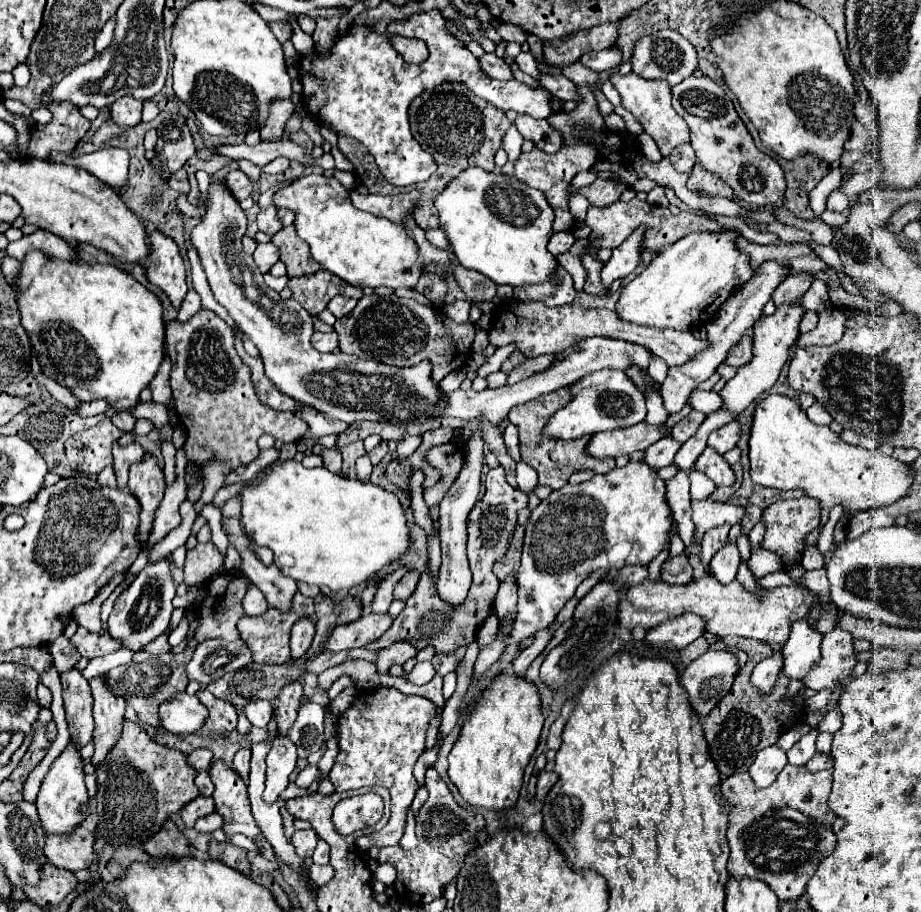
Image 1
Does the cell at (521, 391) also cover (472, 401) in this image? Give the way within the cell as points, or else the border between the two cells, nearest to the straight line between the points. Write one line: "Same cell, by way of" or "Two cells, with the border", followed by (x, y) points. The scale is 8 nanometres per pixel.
Same cell, by way of (496, 404)

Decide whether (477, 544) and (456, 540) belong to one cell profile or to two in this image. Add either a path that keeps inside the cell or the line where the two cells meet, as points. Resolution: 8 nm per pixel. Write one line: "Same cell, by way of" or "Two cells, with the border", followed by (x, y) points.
Two cells, with the border (466, 598), (472, 585), (472, 573), (470, 572), (467, 557), (467, 521), (473, 505), (476, 505), (480, 496)

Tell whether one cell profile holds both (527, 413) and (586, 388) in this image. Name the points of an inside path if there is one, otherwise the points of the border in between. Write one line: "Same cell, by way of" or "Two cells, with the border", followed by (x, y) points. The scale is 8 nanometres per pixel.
Two cells, with the border (569, 387), (573, 394), (573, 400), (569, 401), (569, 404), (565, 405), (564, 409), (556, 412), (545, 427)

